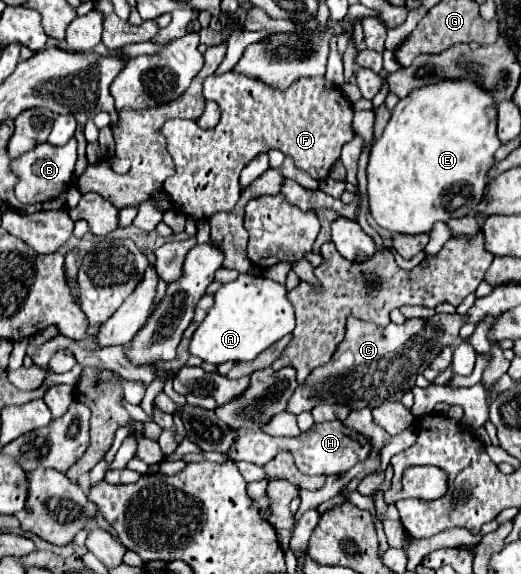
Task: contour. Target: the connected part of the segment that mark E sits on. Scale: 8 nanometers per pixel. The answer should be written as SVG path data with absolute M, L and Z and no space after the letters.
M470 71L460 81L440 81L428 89L418 89L392 111L382 137L372 145L366 169L370 213L382 229L404 235L428 233L436 221L470 215L480 201L494 153L502 143L496 137L496 103L490 93L478 89L474 77L476 73Z

